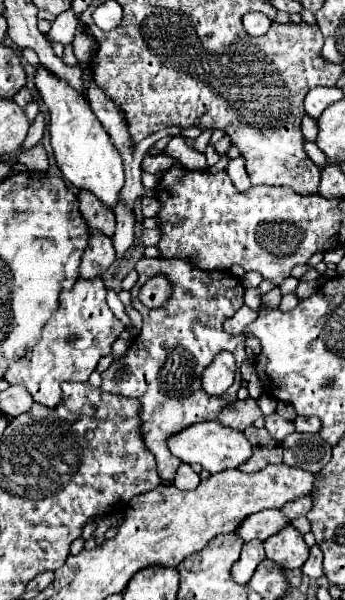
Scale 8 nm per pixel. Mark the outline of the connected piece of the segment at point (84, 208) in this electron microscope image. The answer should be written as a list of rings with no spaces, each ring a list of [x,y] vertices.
[[[80,192],[78,194],[78,200],[80,200],[80,212],[82,212],[82,218],[86,220],[86,224],[96,230],[96,232],[102,232],[106,234],[108,238],[112,238],[114,234],[114,226],[116,226],[116,220],[114,220],[114,212],[106,210],[100,200],[90,194],[90,192]]]

